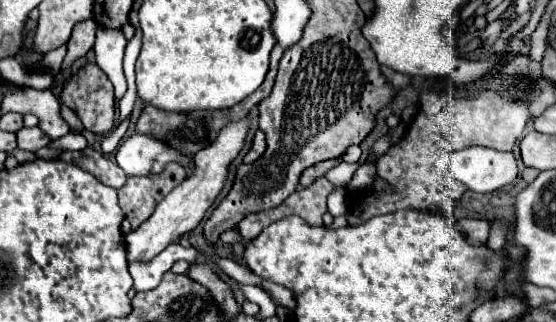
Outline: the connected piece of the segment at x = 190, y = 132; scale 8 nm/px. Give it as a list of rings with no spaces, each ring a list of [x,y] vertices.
[[[275,45],[273,51],[271,51],[271,67],[267,71],[267,79],[265,83],[253,91],[253,95],[245,97],[241,103],[233,105],[231,109],[215,109],[215,111],[193,111],[193,113],[169,113],[169,111],[161,111],[153,105],[145,105],[139,119],[137,119],[137,125],[135,125],[135,131],[137,133],[143,133],[143,135],[151,135],[163,143],[167,143],[169,147],[173,147],[175,151],[183,153],[183,155],[195,155],[197,151],[205,149],[207,145],[211,145],[217,137],[217,131],[221,131],[223,123],[229,123],[229,121],[237,121],[241,117],[245,117],[259,101],[263,101],[271,89],[273,89],[273,83],[275,83],[275,75],[277,75],[277,67],[279,67],[279,59],[283,55],[283,47],[281,45]]]

